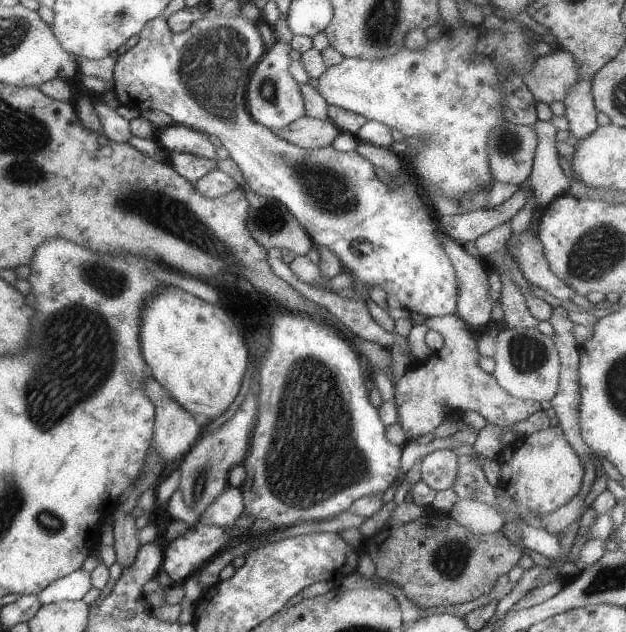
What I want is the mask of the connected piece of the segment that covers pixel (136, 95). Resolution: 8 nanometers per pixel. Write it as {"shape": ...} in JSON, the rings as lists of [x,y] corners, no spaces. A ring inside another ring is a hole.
{"shape":[[[164,16],[149,20],[139,42],[119,55],[114,66],[114,92],[123,106],[139,111],[157,110],[171,116],[174,125],[219,138],[238,165],[242,190],[283,202],[315,246],[329,248],[365,288],[381,288],[397,296],[403,309],[421,316],[439,317],[456,312],[459,281],[456,270],[439,242],[439,231],[427,212],[430,201],[413,180],[391,190],[378,180],[375,166],[356,151],[338,152],[331,146],[305,149],[281,139],[251,118],[246,106],[246,87],[253,66],[267,51],[254,20],[242,16],[199,17],[185,32],[173,33]]]}

